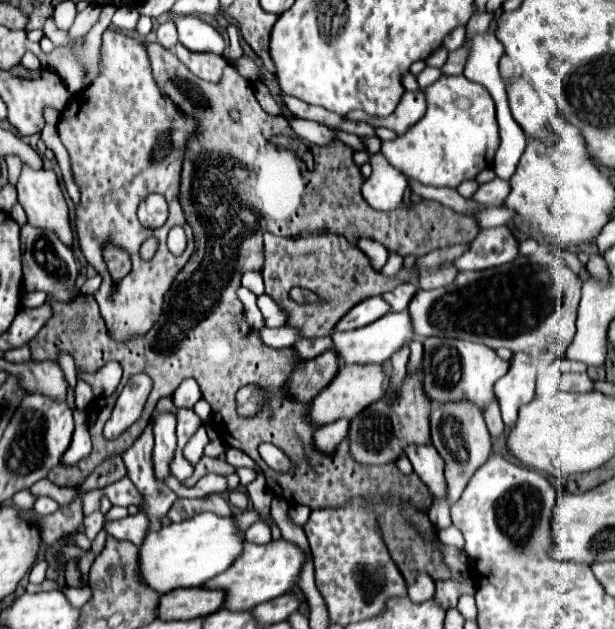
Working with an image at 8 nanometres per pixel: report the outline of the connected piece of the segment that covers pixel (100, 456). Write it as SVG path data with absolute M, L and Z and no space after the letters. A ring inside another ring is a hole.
M160 44L144 46L148 50L158 88L164 92L164 96L172 98L176 108L190 112L190 118L194 118L198 124L198 130L192 134L184 156L180 182L180 204L188 224L192 230L196 230L196 250L172 286L168 308L144 338L136 338L136 342L126 344L112 342L94 296L80 294L72 304L54 304L54 316L34 336L34 340L28 342L32 360L56 362L58 352L66 350L74 356L77 370L93 372L110 360L120 362L124 368L122 382L116 392L108 398L92 400L86 410L94 446L90 456L82 458L74 466L56 466L56 470L48 474L48 480L56 486L78 486L94 470L94 466L104 462L114 452L130 448L148 426L156 402L162 396L172 394L180 380L190 376L200 384L202 397L212 406L212 426L216 428L216 434L226 446L238 448L258 462L266 476L266 488L276 498L282 498L288 504L306 504L310 508L334 508L342 506L352 496L364 496L376 510L388 552L408 586L416 580L420 570L428 572L434 580L450 580L452 572L444 564L440 546L434 544L424 532L420 534L420 530L404 518L402 510L396 512L394 504L392 510L388 510L386 502L382 500L384 492L392 492L394 502L410 504L412 508L426 514L432 506L432 496L428 494L426 484L414 472L402 474L396 464L366 466L356 462L350 454L348 438L344 438L332 454L320 452L314 446L314 434L318 426L310 424L308 420L310 404L298 402L292 394L286 392L286 384L302 360L298 354L294 354L292 348L276 350L262 342L260 334L248 324L244 304L236 292L240 288L246 260L248 270L260 272L264 268L266 232L286 238L296 238L304 232L340 234L352 246L356 246L360 238L372 238L402 258L418 258L436 248L470 244L478 234L476 226L472 226L472 218L464 218L464 214L458 214L452 208L432 200L422 200L420 204L414 204L412 210L400 206L400 210L392 214L372 210L368 204L364 204L360 194L364 178L352 160L354 150L338 138L326 146L310 144L314 154L314 172L308 172L304 178L302 160L296 158L292 150L272 146L268 142L268 138L274 134L294 136L290 122L284 116L266 114L254 96L252 82L240 76L234 66L226 66L222 82L210 84L198 80L176 58L174 52L162 48ZM232 108L240 112L238 120L230 118ZM254 162L258 164L258 170ZM284 210L294 214L290 218L282 218ZM140 372L152 378L152 392L146 400L146 406L140 418L128 430L124 430L116 440L106 440L102 434L104 424L108 422L126 382ZM248 384L264 386L266 392L264 408L256 416L240 416L236 412L236 392ZM260 442L270 442L282 448L292 458L292 462L296 462L296 474L276 474L272 468L268 468L258 454Z

